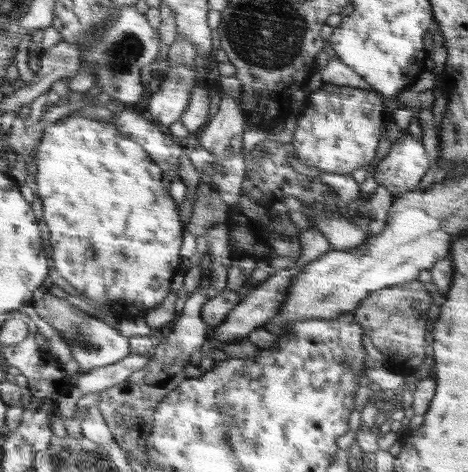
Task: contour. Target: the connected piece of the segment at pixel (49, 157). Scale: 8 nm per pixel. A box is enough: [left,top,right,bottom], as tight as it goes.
[34,113,184,317]

